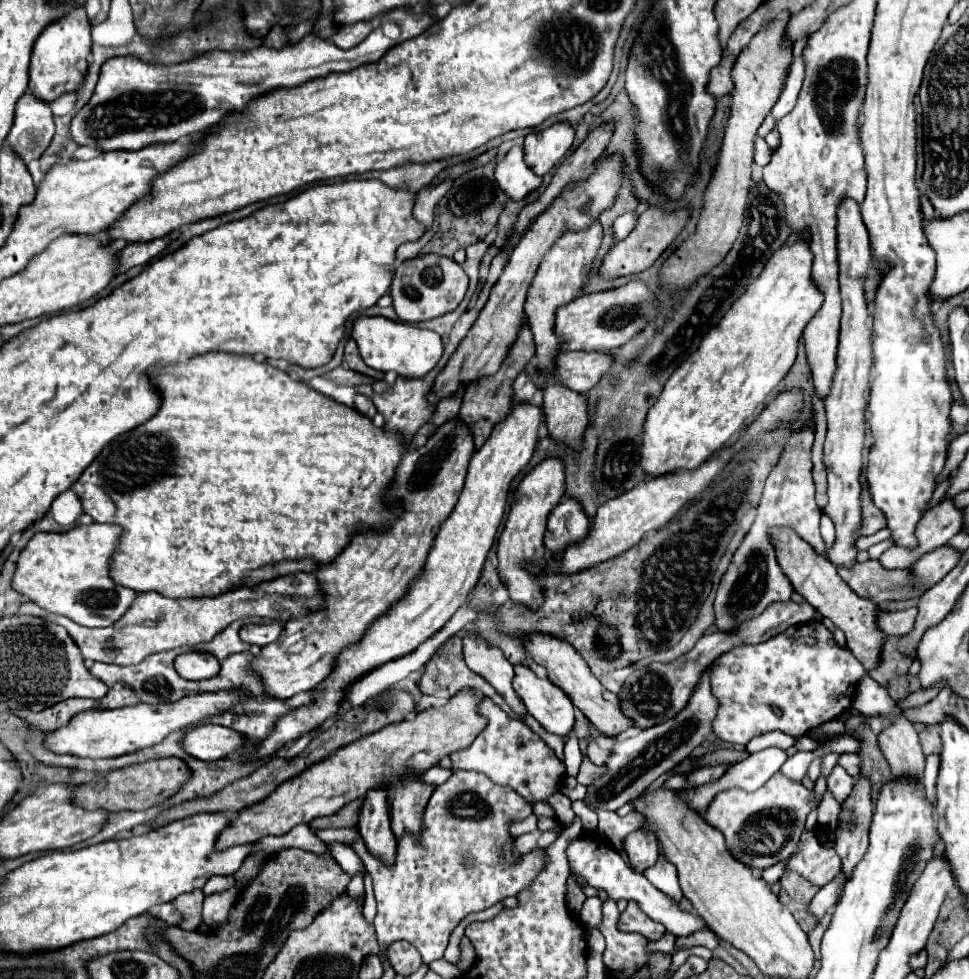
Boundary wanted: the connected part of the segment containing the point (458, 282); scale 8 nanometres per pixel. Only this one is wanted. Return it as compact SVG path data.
M435 253L419 255L415 259L403 261L395 269L393 283L391 283L393 309L395 309L397 317L405 323L429 321L429 319L441 317L449 311L457 309L457 305L465 297L467 285L469 285L469 279L467 279L465 271L453 259L441 257L441 255L435 255Z

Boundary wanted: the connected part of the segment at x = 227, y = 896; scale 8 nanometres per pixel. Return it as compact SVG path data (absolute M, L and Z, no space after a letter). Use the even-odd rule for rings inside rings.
M237 887L227 889L225 893L215 893L215 895L205 897L205 903L203 903L203 923L207 927L221 925L227 919L227 913L233 907L235 899L237 899Z

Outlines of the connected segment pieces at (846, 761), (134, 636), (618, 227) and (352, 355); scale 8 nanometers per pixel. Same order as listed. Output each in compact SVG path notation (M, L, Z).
M843 753L841 755L841 759L839 759L839 765L851 775L851 777L859 777L859 773L861 773L861 761L859 761L859 757L857 755L849 755L849 753Z
M295 573L287 577L279 577L271 583L263 583L261 587L249 589L233 589L215 599L169 599L157 593L139 593L129 607L121 615L121 619L109 627L89 629L83 625L73 623L67 617L49 615L35 603L25 603L17 615L35 615L41 619L49 619L57 625L63 625L71 637L75 639L77 647L83 653L87 663L101 661L101 663L115 663L115 665L135 665L141 663L147 655L169 651L175 647L195 647L197 643L213 639L221 633L229 623L243 619L243 617L267 617L267 619L281 619L287 621L289 617L303 617L309 611L315 611L323 603L321 589L313 573Z
M625 213L625 215L617 217L613 223L613 239L621 241L625 235L629 235L629 231L635 227L635 221L637 219L633 213Z
M347 339L347 343L345 343L345 363L347 363L347 367L349 369L353 369L353 371L357 371L357 373L363 373L363 375L369 375L369 377L373 377L373 379L383 379L385 375L383 373L379 373L379 371L375 371L375 369L371 369L371 367L367 367L365 363L363 363L363 359L361 359L361 355L359 355L359 351L357 351L357 345L355 345L355 341L353 339Z

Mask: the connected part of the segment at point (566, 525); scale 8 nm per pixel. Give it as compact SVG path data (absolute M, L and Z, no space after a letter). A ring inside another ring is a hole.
M563 499L549 515L545 531L545 547L553 555L559 555L569 543L585 539L589 531L589 519L583 507L575 499Z

